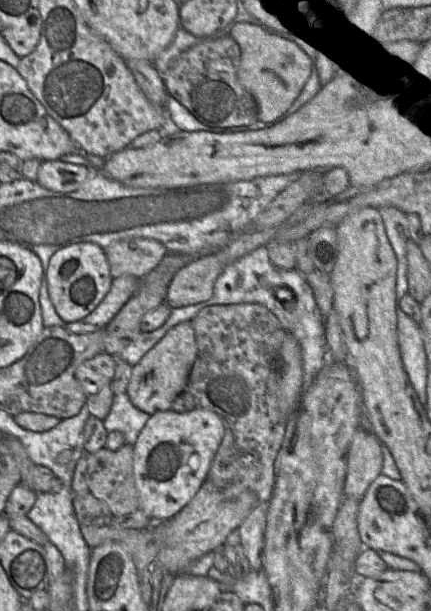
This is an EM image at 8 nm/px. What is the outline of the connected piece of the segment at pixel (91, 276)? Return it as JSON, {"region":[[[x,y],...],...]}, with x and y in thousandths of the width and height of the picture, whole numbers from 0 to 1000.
{"region":[[[181,398],[121,417],[109,442],[116,489],[135,516],[158,530],[204,517],[244,488],[260,452],[241,408],[218,398]]]}

